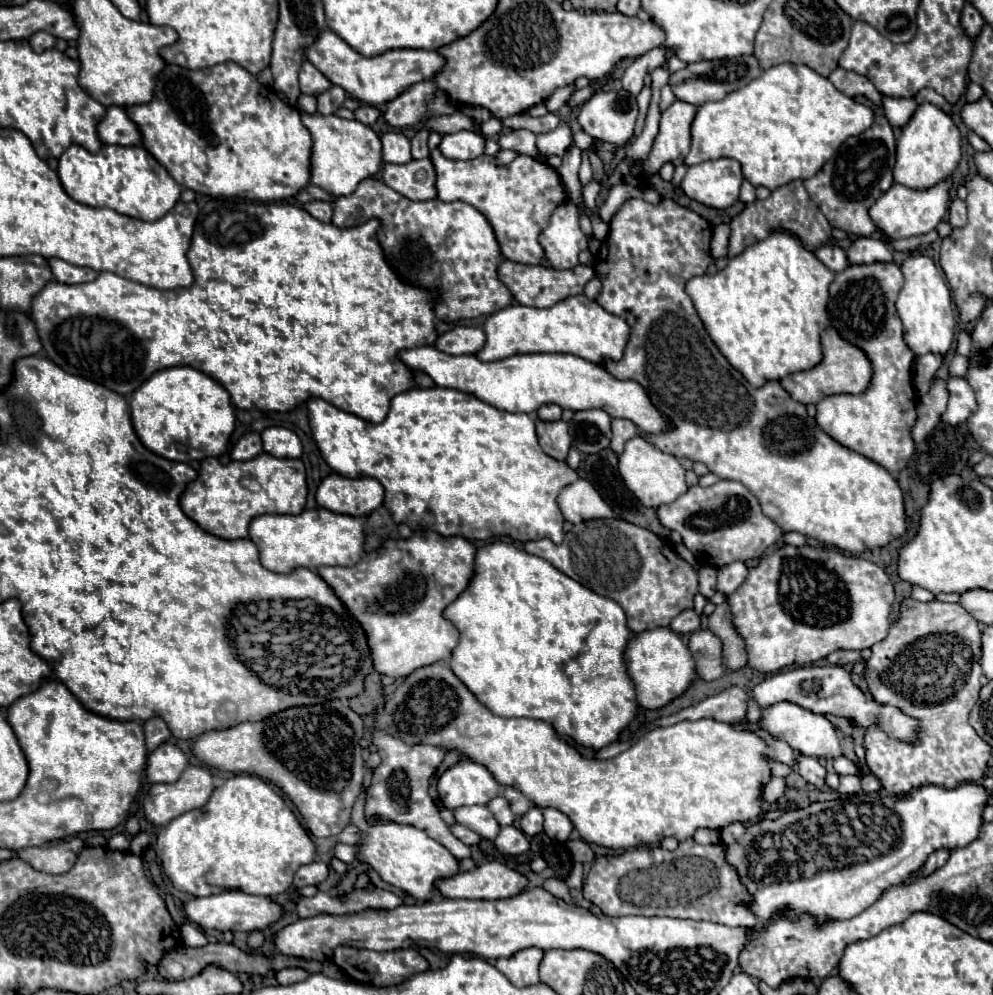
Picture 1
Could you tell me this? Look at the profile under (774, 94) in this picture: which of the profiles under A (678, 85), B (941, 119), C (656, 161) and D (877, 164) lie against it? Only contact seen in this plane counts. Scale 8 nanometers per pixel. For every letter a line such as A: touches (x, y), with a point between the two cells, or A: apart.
A: touches (731, 91)
B: apart
C: touches (690, 135)
D: touches (839, 146)

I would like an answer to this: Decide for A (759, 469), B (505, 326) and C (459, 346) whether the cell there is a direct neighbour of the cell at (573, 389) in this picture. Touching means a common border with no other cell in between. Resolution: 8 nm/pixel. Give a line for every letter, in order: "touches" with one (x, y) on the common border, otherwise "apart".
A: touches (647, 397)
B: touches (538, 352)
C: touches (450, 353)

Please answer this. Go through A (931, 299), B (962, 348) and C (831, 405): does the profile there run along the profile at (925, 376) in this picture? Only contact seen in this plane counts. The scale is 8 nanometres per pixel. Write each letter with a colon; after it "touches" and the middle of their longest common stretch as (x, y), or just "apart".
A: touches (931, 353)
B: apart
C: touches (912, 378)

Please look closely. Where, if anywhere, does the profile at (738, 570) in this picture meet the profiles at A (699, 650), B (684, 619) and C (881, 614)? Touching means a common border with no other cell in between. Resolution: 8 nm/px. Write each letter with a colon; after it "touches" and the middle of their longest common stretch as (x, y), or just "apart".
A: apart
B: apart
C: touches (741, 584)

